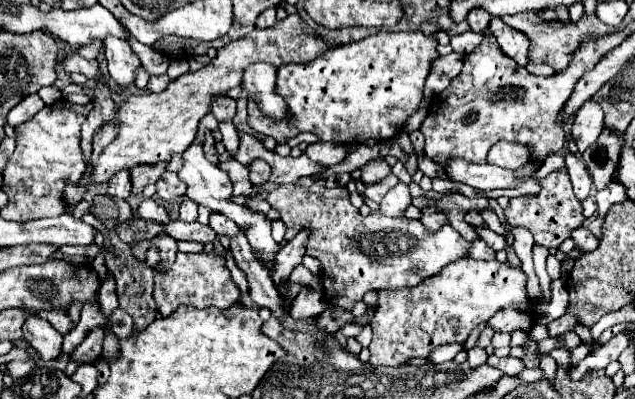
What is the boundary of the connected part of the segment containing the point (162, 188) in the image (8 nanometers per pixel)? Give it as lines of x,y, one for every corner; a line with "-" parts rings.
163,173
161,179
155,183
157,185
157,197
163,199
163,201
175,201
175,199
181,199
187,191
187,185
179,179
177,173

